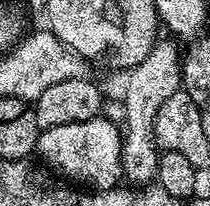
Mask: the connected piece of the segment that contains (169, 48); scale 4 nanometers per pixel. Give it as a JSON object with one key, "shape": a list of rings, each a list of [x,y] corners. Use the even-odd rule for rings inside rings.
{"shape":[[[159,42],[134,68],[129,69],[126,80],[126,118],[122,132],[122,175],[131,185],[146,186],[158,175],[159,149],[154,142],[154,119],[160,106],[182,88],[182,62],[177,43]]]}

